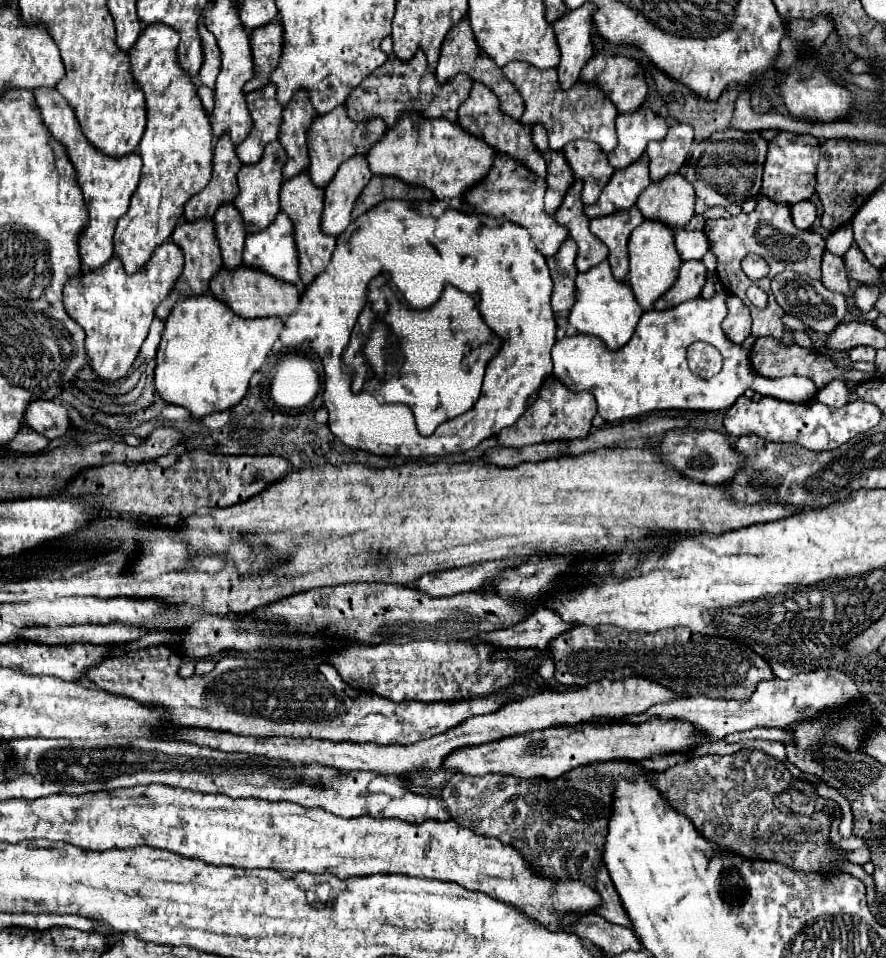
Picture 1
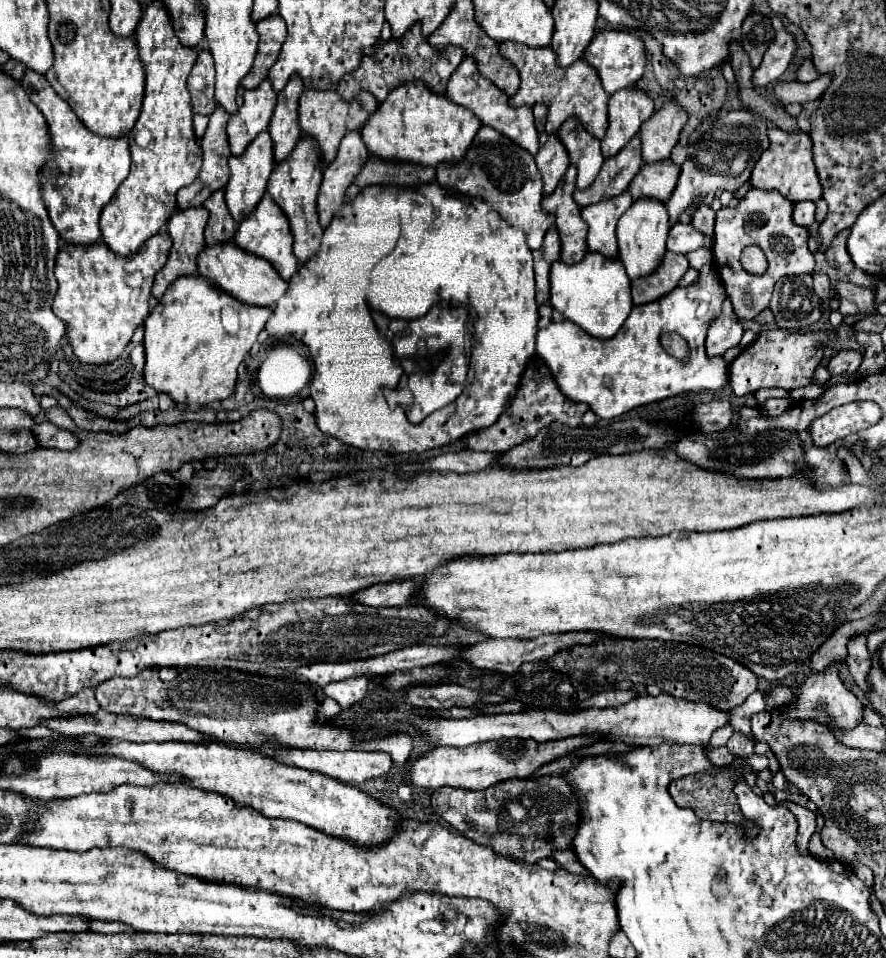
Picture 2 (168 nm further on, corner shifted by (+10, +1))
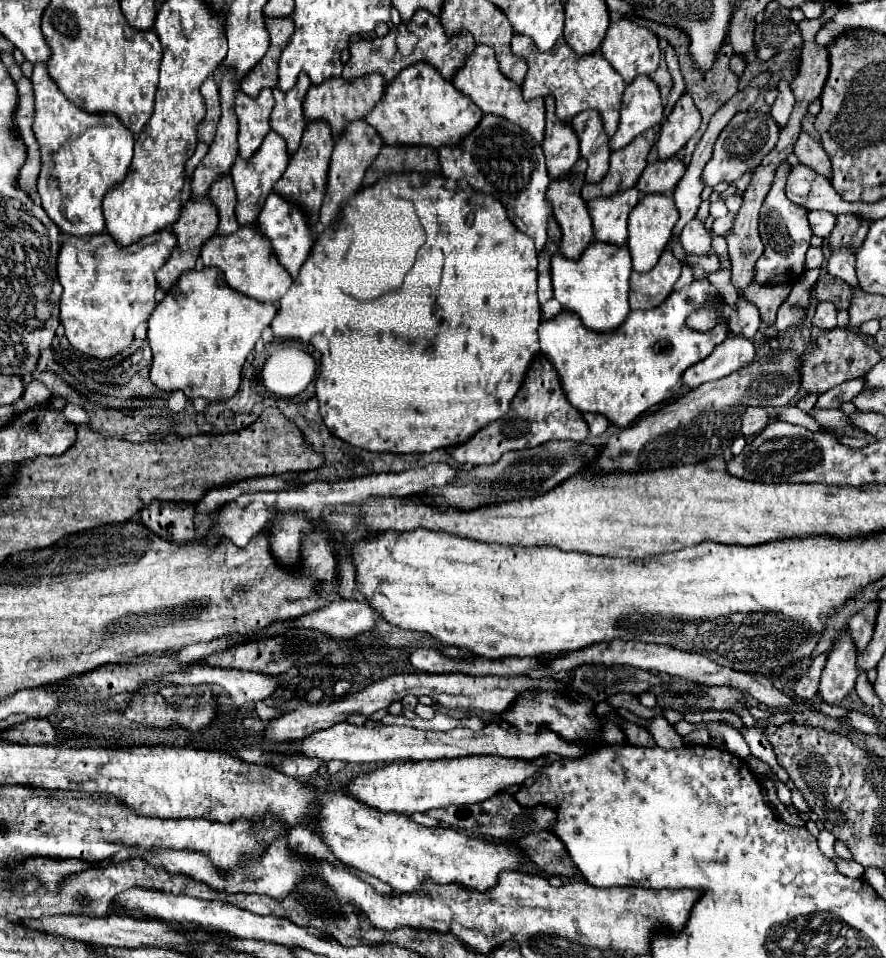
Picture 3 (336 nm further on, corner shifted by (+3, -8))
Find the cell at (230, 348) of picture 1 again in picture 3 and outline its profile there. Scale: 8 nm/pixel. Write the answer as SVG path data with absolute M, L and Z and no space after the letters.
M197 268L185 272L173 290L165 294L161 302L157 302L153 314L149 316L149 346L153 350L153 364L151 364L151 382L165 392L183 390L189 400L207 398L213 400L227 400L239 390L241 382L241 368L245 364L247 354L253 350L255 342L259 340L263 328L271 324L275 318L277 308L269 306L267 302L253 302L253 298L245 298L245 294L235 294L233 288L223 280L221 270L217 268Z

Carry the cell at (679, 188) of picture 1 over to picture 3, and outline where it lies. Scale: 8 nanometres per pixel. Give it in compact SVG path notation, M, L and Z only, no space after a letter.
M673 156L667 160L657 160L653 164L647 164L643 170L637 190L641 194L669 194L675 190L677 182L685 174L685 164L681 158Z

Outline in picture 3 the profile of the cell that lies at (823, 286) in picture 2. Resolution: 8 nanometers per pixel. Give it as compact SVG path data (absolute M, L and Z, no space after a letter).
M821 302L815 310L815 316L811 320L813 328L821 328L821 330L829 330L837 326L837 316L835 316L835 306L831 302Z

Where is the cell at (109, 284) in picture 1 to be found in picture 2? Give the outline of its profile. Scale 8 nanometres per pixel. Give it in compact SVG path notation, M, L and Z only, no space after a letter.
M168 233L150 237L132 257L116 257L104 243L90 247L64 245L56 259L58 291L52 311L66 323L74 355L88 365L104 365L118 359L134 331L150 311L150 289L158 269L166 265L172 241Z

